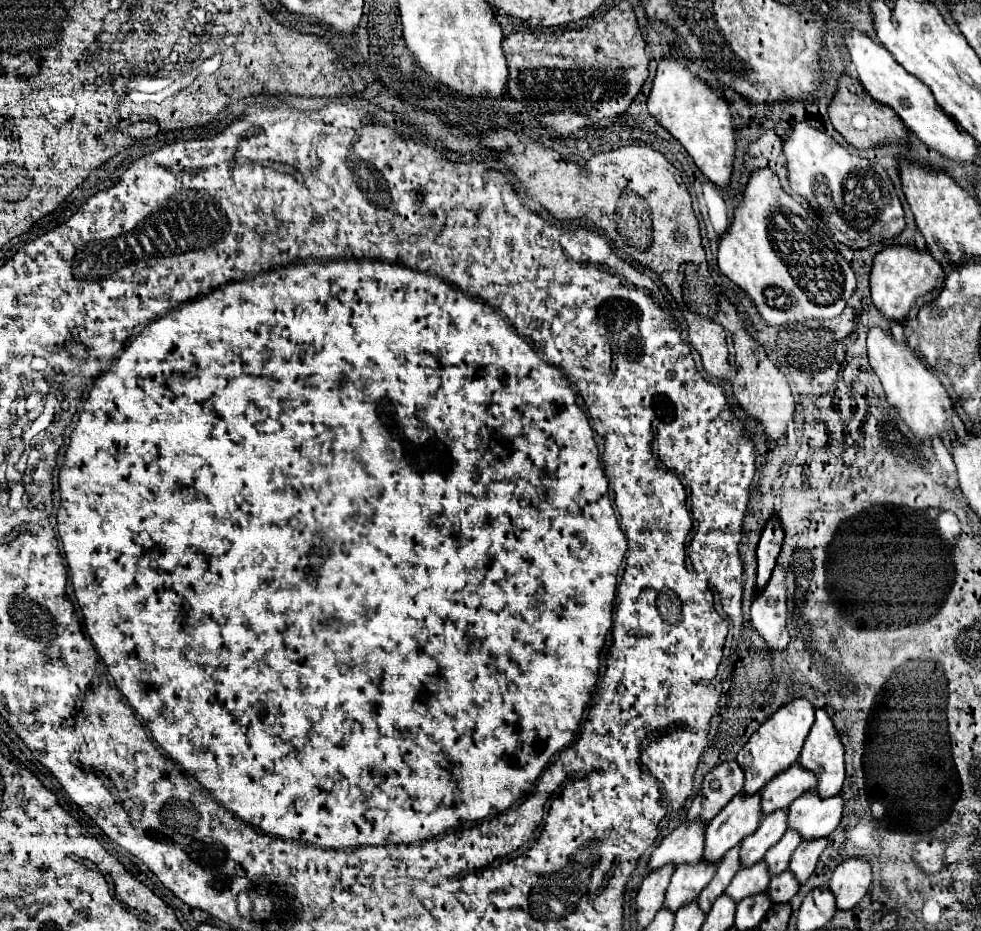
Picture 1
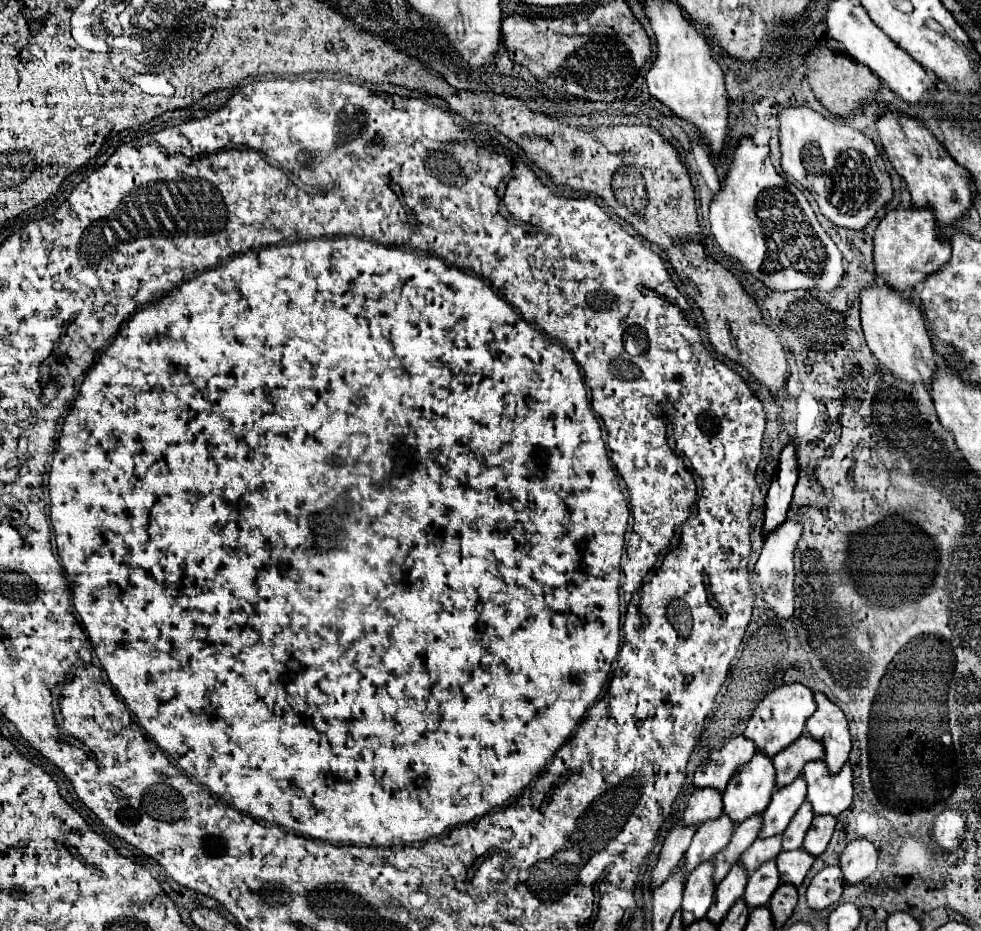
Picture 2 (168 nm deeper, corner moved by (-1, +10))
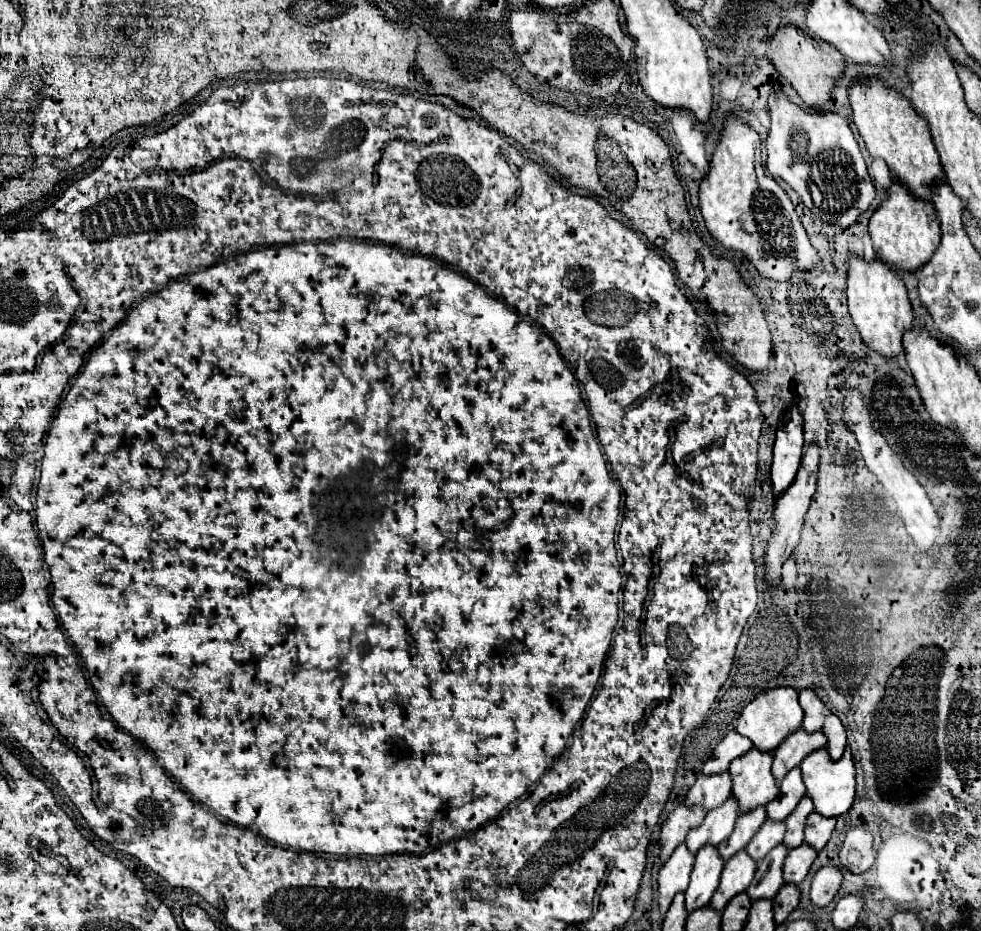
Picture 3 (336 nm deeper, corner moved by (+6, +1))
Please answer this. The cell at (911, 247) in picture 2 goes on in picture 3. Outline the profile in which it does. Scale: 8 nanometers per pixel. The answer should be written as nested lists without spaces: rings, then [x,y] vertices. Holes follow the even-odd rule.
[[[894,183],[888,191],[888,199],[870,217],[870,237],[876,259],[890,265],[892,269],[916,271],[926,265],[926,261],[930,261],[930,255],[934,255],[934,249],[940,245],[936,209],[932,203],[914,199],[900,183]]]

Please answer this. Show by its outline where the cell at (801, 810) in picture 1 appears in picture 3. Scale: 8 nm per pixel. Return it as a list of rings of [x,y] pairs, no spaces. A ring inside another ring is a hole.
[[[826,747],[818,749],[800,763],[800,769],[802,769],[802,781],[806,785],[806,795],[810,795],[814,803],[814,811],[818,811],[824,817],[838,817],[852,807],[854,791],[856,791],[856,779],[854,779],[856,771],[854,771],[854,761],[848,747],[840,761],[832,761],[828,757]]]

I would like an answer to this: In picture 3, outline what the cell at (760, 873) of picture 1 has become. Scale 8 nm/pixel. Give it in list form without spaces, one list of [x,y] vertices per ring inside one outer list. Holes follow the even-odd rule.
[[[764,821],[760,831],[752,837],[752,841],[746,847],[746,853],[754,859],[760,861],[764,859],[776,845],[782,843],[784,837],[784,823],[774,823],[774,821]]]

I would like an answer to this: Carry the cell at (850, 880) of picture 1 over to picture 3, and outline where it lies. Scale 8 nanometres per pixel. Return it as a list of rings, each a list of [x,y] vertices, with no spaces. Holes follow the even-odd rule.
[[[856,827],[850,829],[842,849],[840,849],[840,865],[854,875],[866,873],[874,863],[874,849],[872,849],[872,835],[864,829]]]

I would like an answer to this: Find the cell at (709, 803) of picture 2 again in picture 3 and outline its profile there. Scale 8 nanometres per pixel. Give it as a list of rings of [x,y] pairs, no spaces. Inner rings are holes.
[[[720,773],[720,775],[710,775],[704,777],[700,775],[696,783],[690,787],[684,805],[686,807],[704,807],[706,811],[722,805],[730,797],[730,775]]]

